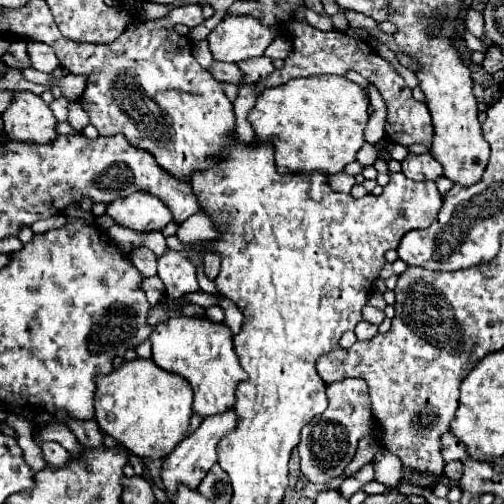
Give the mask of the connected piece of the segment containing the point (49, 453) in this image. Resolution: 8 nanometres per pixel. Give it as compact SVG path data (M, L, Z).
M42 443L42 455L50 465L64 465L70 459L68 451L60 443Z

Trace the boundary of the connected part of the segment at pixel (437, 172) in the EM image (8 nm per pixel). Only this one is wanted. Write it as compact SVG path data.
M410 153L402 161L402 173L414 181L426 181L426 179L434 181L436 177L442 175L442 165L430 153L424 153L424 155Z

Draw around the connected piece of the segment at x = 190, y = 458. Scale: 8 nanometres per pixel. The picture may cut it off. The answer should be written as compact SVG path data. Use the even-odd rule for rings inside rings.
M226 409L226 411L218 413L218 415L210 415L210 417L206 417L206 419L200 423L200 427L198 427L190 437L186 437L168 457L164 457L162 481L164 481L164 485L166 485L168 499L174 497L176 487L178 487L180 483L188 485L190 489L196 489L196 487L198 487L198 483L202 481L202 477L204 477L204 475L210 471L210 467L218 461L218 457L216 457L216 447L218 447L218 443L220 443L228 433L232 433L232 431L236 429L236 425L238 425L238 415L236 415L234 409Z

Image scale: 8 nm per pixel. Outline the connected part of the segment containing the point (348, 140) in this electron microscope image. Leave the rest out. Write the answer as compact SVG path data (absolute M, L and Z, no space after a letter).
M302 77L264 89L250 111L250 123L258 139L274 141L276 165L280 171L294 173L318 169L332 175L340 173L346 163L356 161L356 153L364 145L368 107L370 99L364 87L348 81L346 77Z

